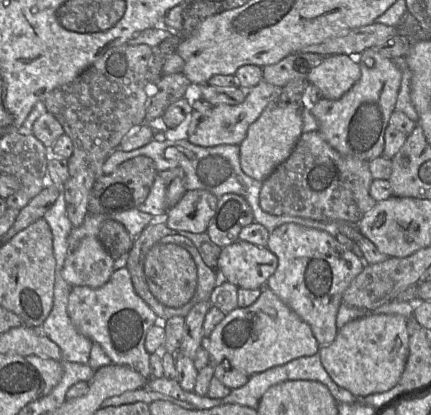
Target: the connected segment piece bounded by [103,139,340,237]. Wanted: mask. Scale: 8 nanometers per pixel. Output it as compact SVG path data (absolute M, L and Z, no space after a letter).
M188 139L184 140L165 140L159 142L152 140L150 143L138 149L125 152L120 149L116 149L107 158L103 164L103 174L111 174L115 165L124 160L134 158L136 156L144 155L151 158L157 170L157 173L161 173L165 170L175 167L181 167L185 174L185 187L186 190L206 190L217 196L218 198L227 193L235 193L241 195L246 199L251 206L254 221L262 224L269 232L272 232L277 227L284 223L295 223L305 227L316 228L323 230L336 237L339 231L339 222L332 221L317 221L309 218L301 218L289 215L272 215L263 211L260 207L259 197L262 188L262 182L255 180L247 176L240 167L240 146L239 145L219 145L214 147L202 147L197 146L189 142Z

